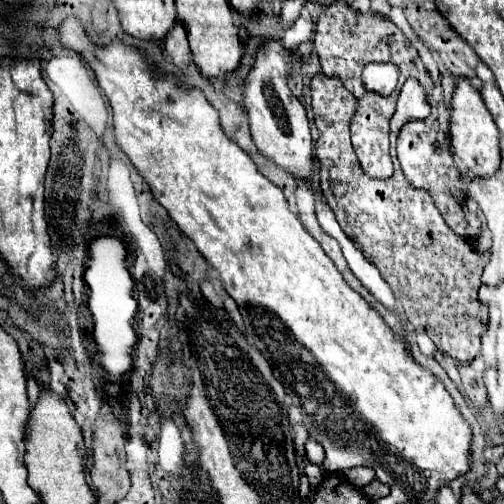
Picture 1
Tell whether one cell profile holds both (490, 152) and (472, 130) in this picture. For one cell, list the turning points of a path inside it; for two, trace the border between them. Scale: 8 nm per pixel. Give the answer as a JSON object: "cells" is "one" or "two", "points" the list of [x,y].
{"cells":"one","points":[[485,150],[474,147]]}

